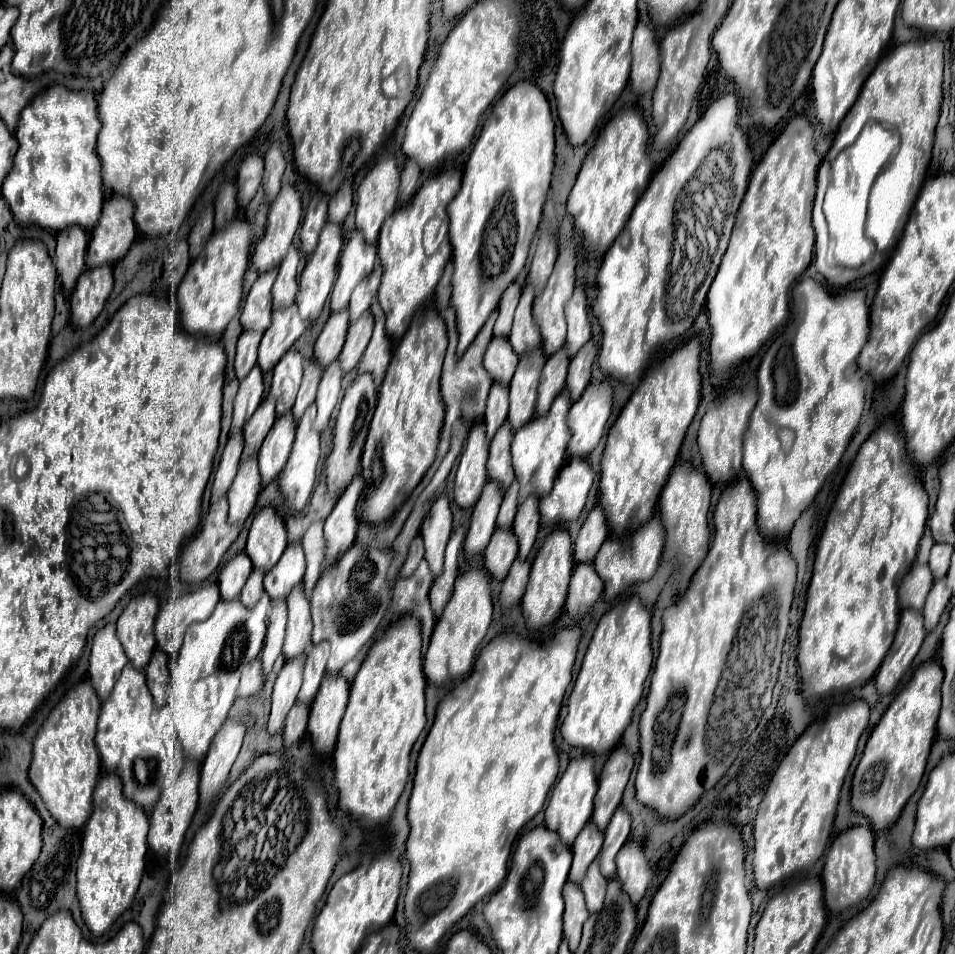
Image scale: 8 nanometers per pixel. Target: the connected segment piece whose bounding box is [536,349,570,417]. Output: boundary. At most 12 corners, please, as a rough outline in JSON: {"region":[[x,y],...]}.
{"region":[[560,349],[542,369],[538,385],[538,417],[548,413],[564,389],[568,363]]}

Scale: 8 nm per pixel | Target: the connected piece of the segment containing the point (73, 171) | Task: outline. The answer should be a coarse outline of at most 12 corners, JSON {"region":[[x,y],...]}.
{"region":[[94,93],[22,109],[2,197],[20,227],[98,223]]}

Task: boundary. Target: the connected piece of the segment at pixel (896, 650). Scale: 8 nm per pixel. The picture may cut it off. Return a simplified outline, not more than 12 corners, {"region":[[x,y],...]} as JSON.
{"region":[[904,609],[896,639],[874,677],[878,693],[894,691],[926,631],[922,613]]}

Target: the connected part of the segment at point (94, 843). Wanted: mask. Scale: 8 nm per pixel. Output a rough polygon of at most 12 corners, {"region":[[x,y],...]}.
{"region":[[116,773],[94,791],[76,869],[82,917],[106,933],[146,867],[148,817]]}

